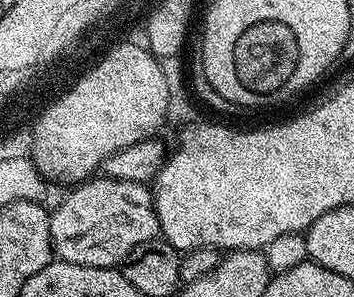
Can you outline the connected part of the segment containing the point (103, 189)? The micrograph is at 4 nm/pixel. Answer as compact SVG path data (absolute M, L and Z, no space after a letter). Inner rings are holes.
M95 175L74 186L71 193L51 214L51 247L60 261L77 263L81 267L113 269L122 266L135 246L154 241L160 236L159 216L155 210L155 198L147 185L125 179L113 179L106 175Z

